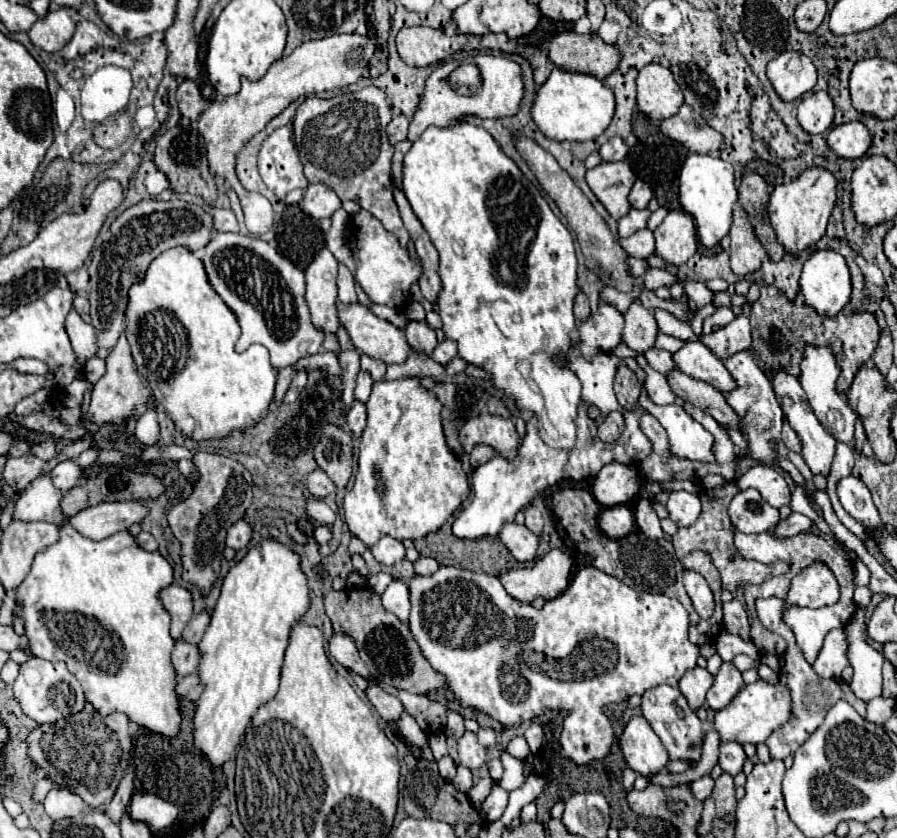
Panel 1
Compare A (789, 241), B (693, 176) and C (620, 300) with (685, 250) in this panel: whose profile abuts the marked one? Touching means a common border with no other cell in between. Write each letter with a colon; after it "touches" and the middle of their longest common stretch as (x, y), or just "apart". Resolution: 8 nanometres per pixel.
A: apart
B: touches (693, 222)
C: apart

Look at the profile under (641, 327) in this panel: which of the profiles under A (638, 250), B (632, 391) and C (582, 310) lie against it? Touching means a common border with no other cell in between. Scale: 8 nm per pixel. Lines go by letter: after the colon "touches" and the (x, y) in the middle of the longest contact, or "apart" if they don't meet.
A: apart
B: apart
C: apart

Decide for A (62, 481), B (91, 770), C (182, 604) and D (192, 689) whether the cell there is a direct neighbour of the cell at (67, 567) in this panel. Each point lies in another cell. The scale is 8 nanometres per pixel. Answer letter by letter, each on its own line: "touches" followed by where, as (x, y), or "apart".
A: apart
B: touches (114, 712)
C: touches (166, 611)
D: touches (175, 689)

